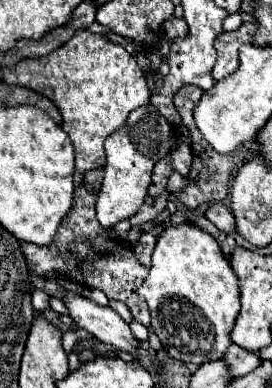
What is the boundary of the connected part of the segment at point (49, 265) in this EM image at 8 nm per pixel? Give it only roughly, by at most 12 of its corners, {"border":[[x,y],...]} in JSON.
{"border":[[95,193],[49,245],[21,243],[37,275],[57,273],[123,301],[149,327],[137,289],[149,269],[95,217]]}

